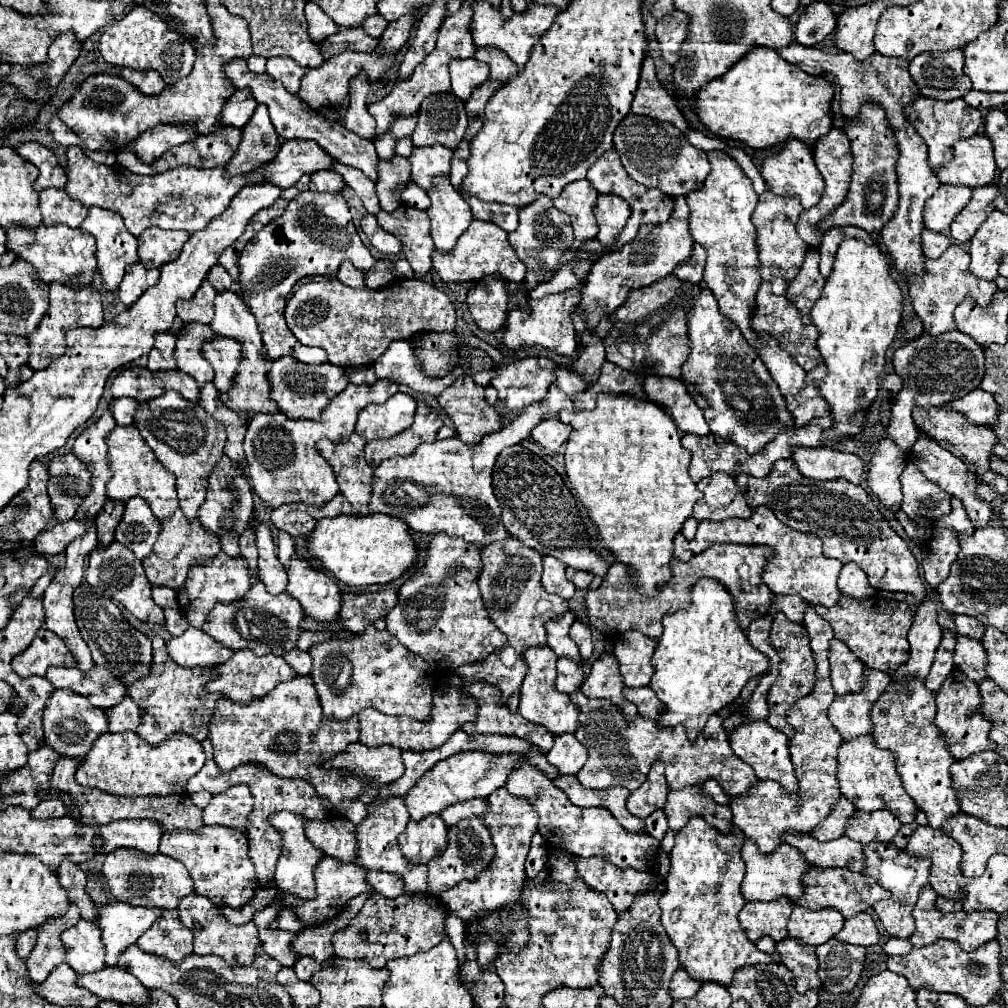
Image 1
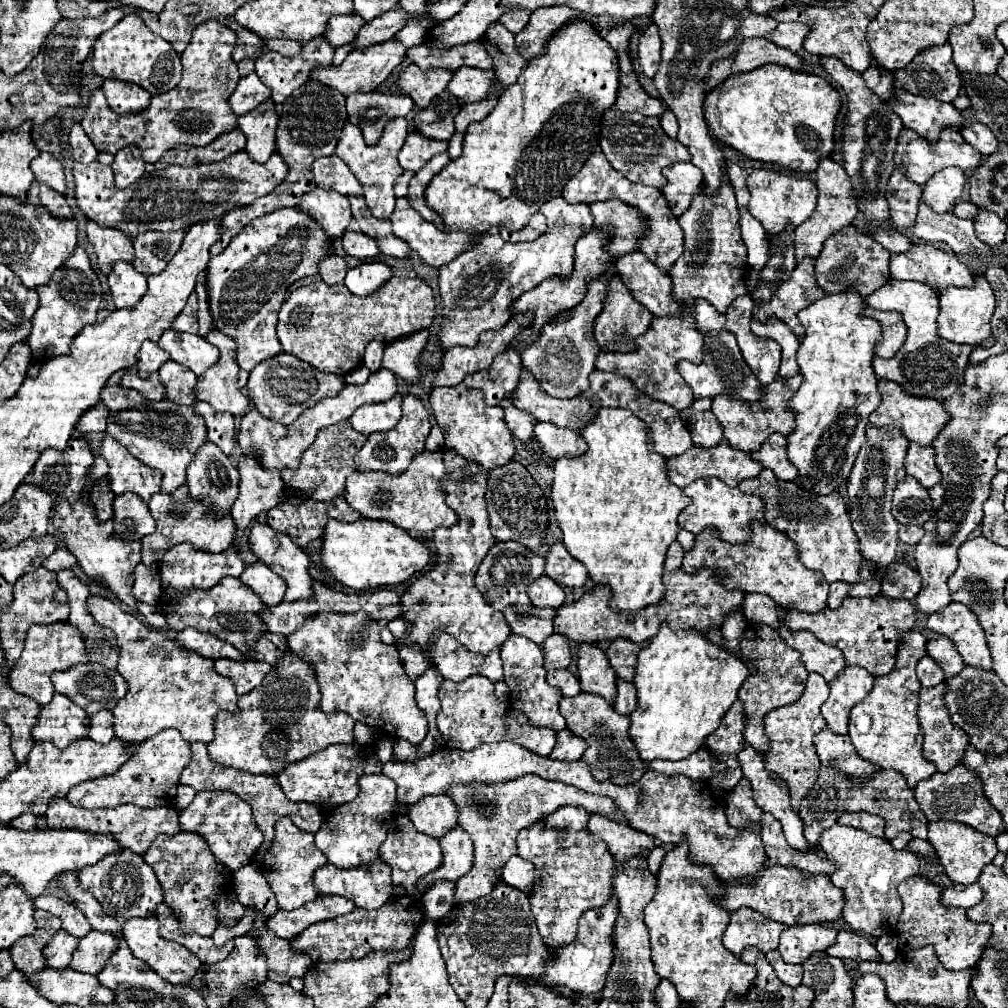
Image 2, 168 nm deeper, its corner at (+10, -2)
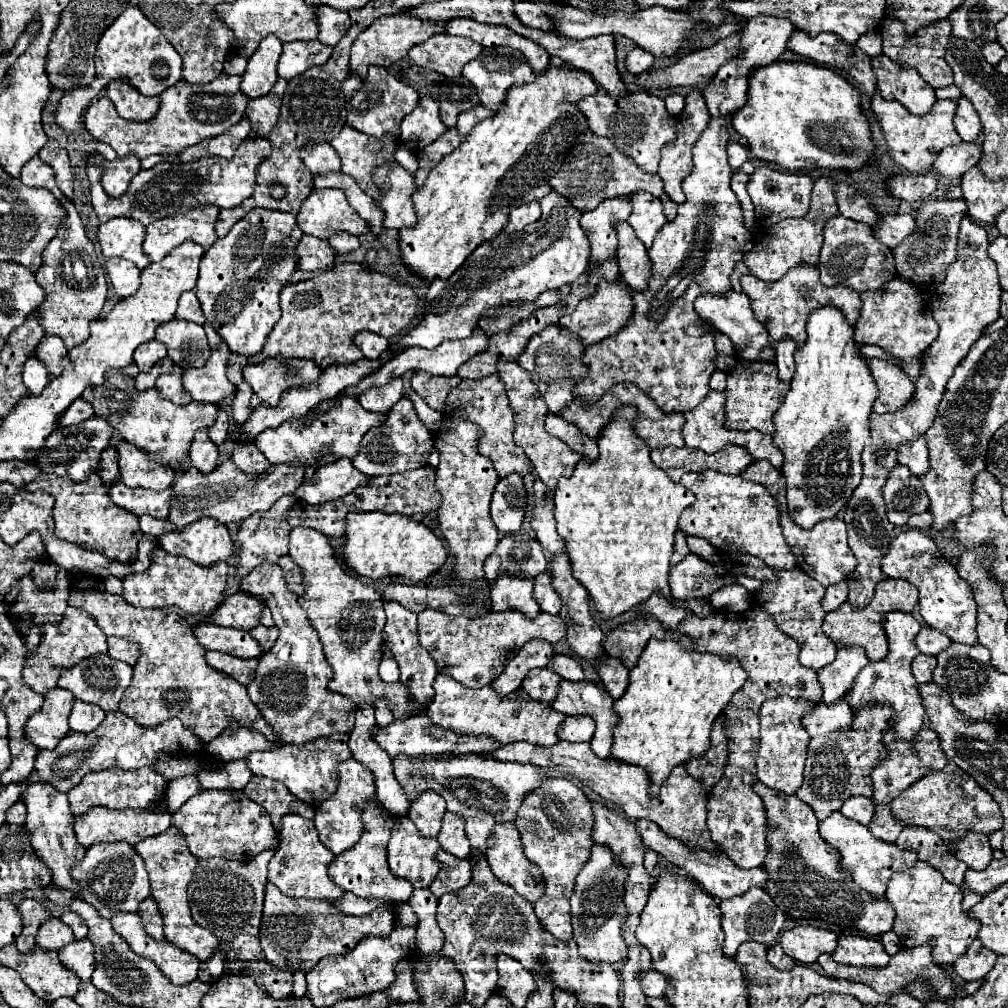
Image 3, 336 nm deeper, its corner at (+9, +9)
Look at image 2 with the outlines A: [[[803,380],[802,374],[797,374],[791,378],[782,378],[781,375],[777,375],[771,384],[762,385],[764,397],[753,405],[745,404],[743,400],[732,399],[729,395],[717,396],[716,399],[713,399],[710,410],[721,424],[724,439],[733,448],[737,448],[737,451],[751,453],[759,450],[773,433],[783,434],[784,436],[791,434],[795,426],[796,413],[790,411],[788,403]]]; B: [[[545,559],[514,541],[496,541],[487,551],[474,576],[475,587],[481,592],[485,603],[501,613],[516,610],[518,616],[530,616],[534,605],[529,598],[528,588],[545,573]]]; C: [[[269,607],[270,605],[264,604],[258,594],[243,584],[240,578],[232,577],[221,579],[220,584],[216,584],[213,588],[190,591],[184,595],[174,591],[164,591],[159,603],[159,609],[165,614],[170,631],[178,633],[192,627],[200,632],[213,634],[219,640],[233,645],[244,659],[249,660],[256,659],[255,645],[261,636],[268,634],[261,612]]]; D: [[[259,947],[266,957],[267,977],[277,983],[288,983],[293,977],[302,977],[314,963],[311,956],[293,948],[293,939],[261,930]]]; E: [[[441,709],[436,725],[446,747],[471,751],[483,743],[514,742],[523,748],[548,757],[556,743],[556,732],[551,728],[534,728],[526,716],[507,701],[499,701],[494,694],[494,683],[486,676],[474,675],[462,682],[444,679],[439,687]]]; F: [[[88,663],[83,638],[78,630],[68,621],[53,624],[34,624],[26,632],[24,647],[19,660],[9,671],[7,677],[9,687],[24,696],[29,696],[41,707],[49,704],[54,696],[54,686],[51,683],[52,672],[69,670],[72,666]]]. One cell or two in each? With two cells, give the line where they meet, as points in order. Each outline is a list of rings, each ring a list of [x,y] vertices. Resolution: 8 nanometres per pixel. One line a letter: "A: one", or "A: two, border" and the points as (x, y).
A: one
B: one
C: one
D: one
E: one
F: one

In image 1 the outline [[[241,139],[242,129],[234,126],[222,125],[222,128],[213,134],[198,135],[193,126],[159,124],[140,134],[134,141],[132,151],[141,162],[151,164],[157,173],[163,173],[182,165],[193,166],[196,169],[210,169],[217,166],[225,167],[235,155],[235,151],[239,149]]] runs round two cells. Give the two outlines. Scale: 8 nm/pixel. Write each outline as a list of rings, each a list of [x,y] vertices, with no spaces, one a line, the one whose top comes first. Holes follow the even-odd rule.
[[[159,124],[140,134],[134,141],[132,151],[141,162],[152,165],[164,152],[194,140],[197,135],[198,132],[193,126]]]
[[[222,125],[213,134],[197,135],[197,138],[175,146],[155,160],[152,168],[157,173],[189,165],[196,169],[225,167],[239,149],[242,129]]]

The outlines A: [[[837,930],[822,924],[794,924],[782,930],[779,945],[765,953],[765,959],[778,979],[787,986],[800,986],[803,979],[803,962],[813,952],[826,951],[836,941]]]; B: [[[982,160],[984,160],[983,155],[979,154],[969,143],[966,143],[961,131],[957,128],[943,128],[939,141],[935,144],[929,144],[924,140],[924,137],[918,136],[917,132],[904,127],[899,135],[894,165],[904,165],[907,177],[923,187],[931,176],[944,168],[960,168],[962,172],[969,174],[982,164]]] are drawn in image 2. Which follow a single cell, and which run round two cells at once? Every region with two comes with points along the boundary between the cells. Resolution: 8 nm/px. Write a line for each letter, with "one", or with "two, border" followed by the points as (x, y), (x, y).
A: two, border (775, 949), (785, 961), (802, 964)
B: one

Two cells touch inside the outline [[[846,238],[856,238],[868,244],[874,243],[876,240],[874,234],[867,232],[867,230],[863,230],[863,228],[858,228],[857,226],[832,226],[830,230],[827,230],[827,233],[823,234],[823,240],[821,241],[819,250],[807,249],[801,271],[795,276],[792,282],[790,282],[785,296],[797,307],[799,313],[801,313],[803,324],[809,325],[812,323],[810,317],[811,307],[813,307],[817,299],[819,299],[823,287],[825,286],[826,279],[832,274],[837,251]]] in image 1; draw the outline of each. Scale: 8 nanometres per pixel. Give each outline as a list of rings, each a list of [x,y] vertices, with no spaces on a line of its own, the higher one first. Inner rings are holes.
[[[832,226],[827,233],[823,234],[823,240],[818,250],[820,255],[818,268],[826,279],[832,274],[837,251],[846,238],[856,238],[868,244],[874,243],[876,240],[874,234],[857,226]]]
[[[807,249],[805,254],[804,264],[801,271],[790,282],[786,298],[797,307],[801,313],[801,320],[803,324],[811,324],[810,310],[817,302],[823,287],[825,286],[826,278],[821,275],[818,265],[820,262],[820,255],[818,250]]]

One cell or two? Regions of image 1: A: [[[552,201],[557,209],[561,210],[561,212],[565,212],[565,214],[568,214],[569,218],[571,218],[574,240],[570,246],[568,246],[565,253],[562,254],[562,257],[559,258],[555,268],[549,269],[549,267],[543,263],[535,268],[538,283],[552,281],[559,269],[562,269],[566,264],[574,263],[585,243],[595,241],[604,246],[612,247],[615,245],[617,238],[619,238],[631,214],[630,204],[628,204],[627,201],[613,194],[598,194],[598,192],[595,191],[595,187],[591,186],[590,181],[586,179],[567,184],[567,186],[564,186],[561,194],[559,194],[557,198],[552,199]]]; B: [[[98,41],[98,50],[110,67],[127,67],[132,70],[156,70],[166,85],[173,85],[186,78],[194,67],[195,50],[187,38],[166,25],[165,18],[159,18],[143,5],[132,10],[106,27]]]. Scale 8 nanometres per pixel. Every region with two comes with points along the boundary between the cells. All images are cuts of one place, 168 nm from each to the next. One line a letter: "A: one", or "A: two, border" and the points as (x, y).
A: two, border (599, 194), (593, 208), (597, 224), (595, 240)
B: one

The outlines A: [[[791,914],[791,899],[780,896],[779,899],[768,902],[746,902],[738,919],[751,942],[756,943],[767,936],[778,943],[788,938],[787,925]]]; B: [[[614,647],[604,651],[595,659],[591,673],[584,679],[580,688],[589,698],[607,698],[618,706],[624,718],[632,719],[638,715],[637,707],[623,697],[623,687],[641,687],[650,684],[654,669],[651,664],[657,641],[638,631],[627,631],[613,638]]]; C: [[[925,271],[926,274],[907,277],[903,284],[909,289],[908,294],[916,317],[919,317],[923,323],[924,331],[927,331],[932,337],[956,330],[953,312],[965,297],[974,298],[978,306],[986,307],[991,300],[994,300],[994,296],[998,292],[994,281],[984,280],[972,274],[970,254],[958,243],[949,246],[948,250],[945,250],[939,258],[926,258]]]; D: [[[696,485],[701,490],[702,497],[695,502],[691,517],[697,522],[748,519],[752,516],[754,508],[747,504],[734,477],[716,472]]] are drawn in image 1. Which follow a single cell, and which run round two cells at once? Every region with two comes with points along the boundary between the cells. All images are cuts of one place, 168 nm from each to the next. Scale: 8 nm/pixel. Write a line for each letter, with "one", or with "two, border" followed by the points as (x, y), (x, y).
A: one
B: two, border (611, 650), (619, 664), (619, 673), (624, 686)
C: one
D: one

